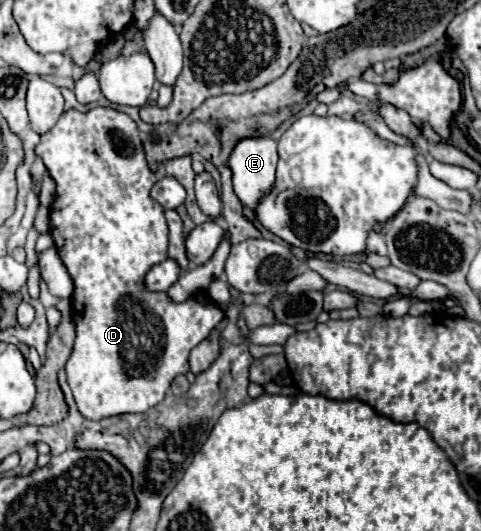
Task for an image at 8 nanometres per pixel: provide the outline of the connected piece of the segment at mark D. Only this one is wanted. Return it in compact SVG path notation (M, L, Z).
M103 106L87 112L65 110L59 122L41 136L35 154L43 160L57 188L49 214L49 234L73 280L71 320L77 336L65 374L77 408L87 420L147 412L163 402L175 376L189 372L189 352L211 334L225 312L205 290L195 292L185 302L173 302L167 292L147 292L143 286L145 274L167 258L169 230L165 208L149 196L153 184L163 178L163 172L161 168L151 170L145 160L143 134L131 116Z

